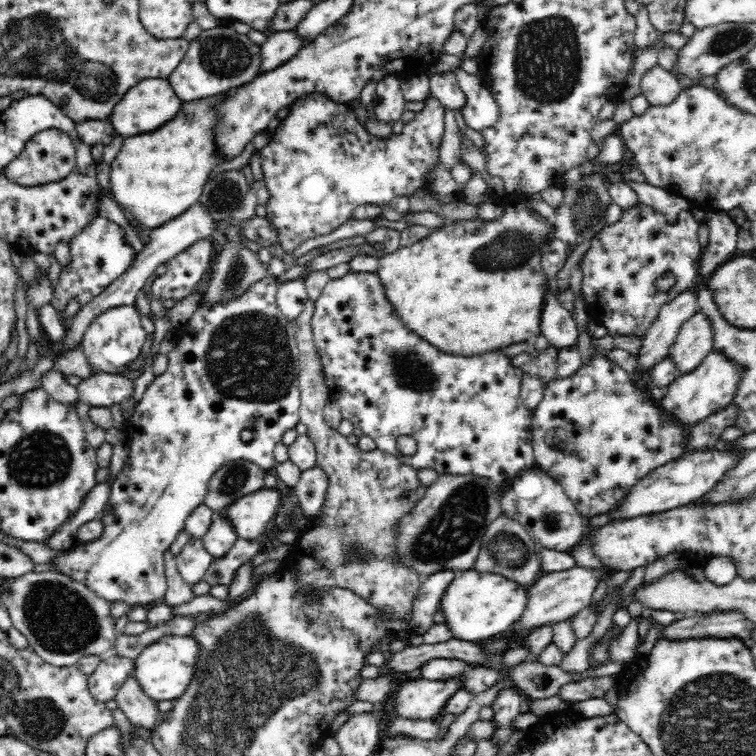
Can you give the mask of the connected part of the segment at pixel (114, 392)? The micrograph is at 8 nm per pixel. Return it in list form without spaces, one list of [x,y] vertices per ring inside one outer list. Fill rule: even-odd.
[[[110,373],[92,374],[77,386],[79,400],[90,407],[109,408],[133,394],[132,381]]]

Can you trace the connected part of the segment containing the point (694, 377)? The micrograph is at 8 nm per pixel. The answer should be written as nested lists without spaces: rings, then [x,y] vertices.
[[[712,349],[694,370],[681,374],[675,382],[669,384],[667,394],[658,403],[664,411],[670,413],[680,423],[694,424],[694,422],[705,419],[714,411],[734,403],[744,374],[744,366],[741,366],[736,360],[731,360],[724,353]]]

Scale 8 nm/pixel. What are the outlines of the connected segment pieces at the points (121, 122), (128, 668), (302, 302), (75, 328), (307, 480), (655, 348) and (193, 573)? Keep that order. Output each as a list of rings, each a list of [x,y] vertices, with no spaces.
[[[148,78],[140,81],[137,85],[129,88],[122,97],[122,102],[118,101],[112,109],[112,116],[109,116],[110,123],[114,130],[120,136],[138,136],[144,132],[156,130],[168,120],[174,118],[174,115],[180,110],[182,100],[180,100],[171,84],[167,79]]]
[[[118,655],[101,659],[96,670],[87,678],[90,694],[100,702],[114,700],[122,682],[135,674],[135,668],[135,659]]]
[[[302,279],[282,281],[277,289],[277,306],[279,312],[289,321],[300,318],[307,308],[309,297]]]
[[[194,204],[190,210],[186,210],[184,214],[180,214],[178,218],[166,222],[159,228],[150,231],[150,238],[144,244],[144,248],[136,254],[134,262],[130,264],[130,268],[126,270],[121,277],[116,278],[102,294],[95,297],[91,302],[82,306],[78,313],[73,316],[71,320],[71,331],[65,336],[65,344],[72,350],[74,341],[81,342],[84,331],[94,317],[102,314],[102,310],[106,308],[116,308],[116,306],[130,306],[135,305],[135,296],[137,292],[143,288],[144,284],[150,276],[156,271],[161,264],[167,264],[172,258],[175,258],[180,252],[188,249],[194,242],[201,239],[209,239],[212,236],[215,226],[218,221],[212,220],[209,214],[199,205]]]
[[[317,466],[301,472],[298,484],[292,491],[298,498],[297,505],[302,509],[303,517],[314,518],[320,512],[327,486],[326,474]]]
[[[691,287],[667,303],[650,326],[648,334],[641,339],[642,350],[638,354],[640,365],[647,370],[654,368],[669,354],[682,325],[698,312],[701,311],[697,292]]]
[[[191,536],[175,558],[178,571],[183,580],[190,585],[200,582],[202,575],[212,564],[213,556],[206,550],[201,538]]]

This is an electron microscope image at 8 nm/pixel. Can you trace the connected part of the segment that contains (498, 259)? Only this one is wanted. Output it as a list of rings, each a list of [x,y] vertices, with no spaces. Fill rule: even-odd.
[[[527,202],[503,203],[505,205],[505,214],[499,221],[486,223],[482,219],[473,221],[456,221],[450,226],[443,226],[435,229],[431,236],[422,239],[421,242],[415,243],[413,246],[400,247],[391,254],[386,254],[379,258],[378,277],[380,284],[384,287],[384,295],[388,299],[388,303],[392,305],[394,315],[398,317],[408,330],[412,330],[420,340],[426,340],[428,344],[432,344],[444,354],[451,354],[452,356],[482,356],[488,352],[496,352],[510,344],[520,342],[532,342],[535,337],[541,334],[540,328],[540,314],[542,314],[542,306],[544,292],[546,292],[547,278],[542,272],[540,261],[543,252],[538,250],[542,244],[549,244],[554,238],[554,228],[550,221],[545,223],[536,217],[528,214],[529,204]]]

